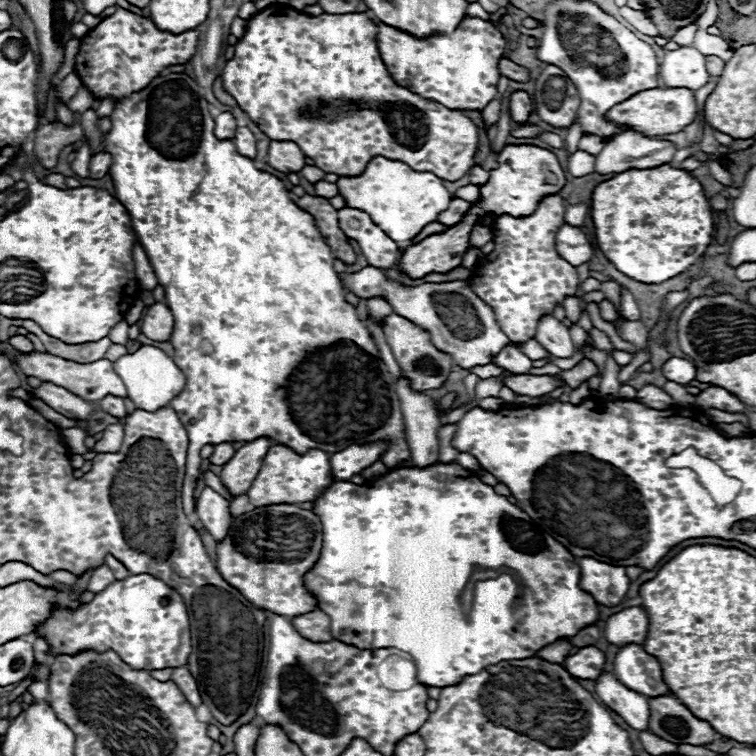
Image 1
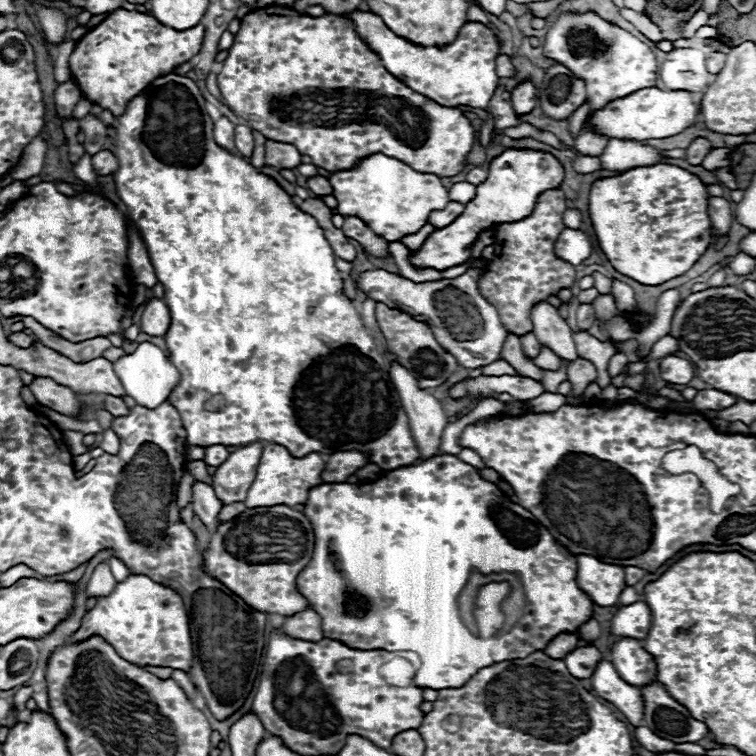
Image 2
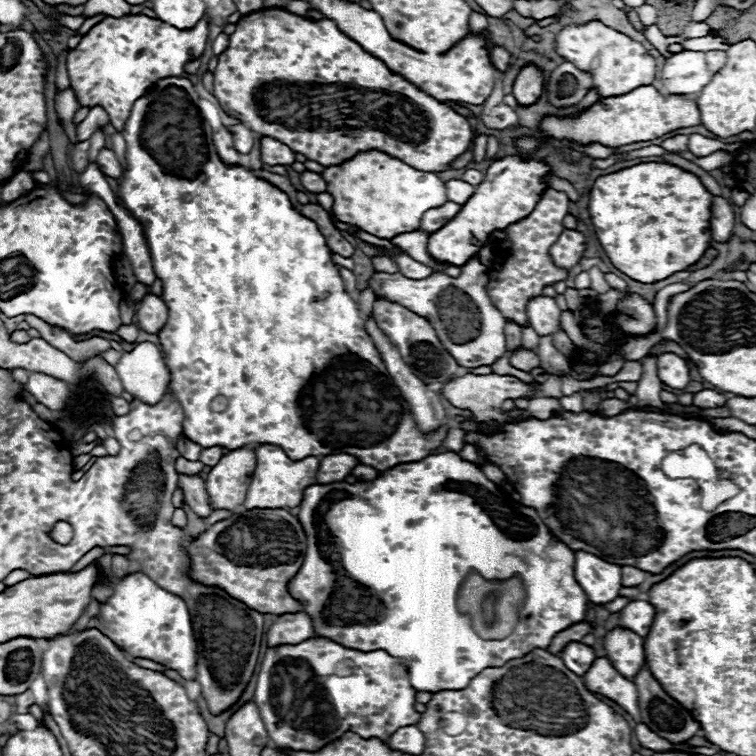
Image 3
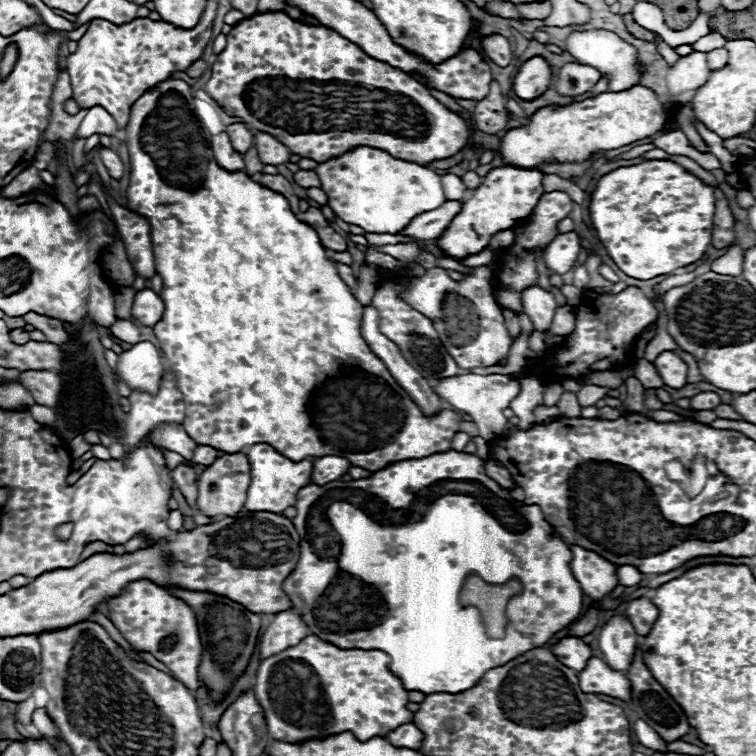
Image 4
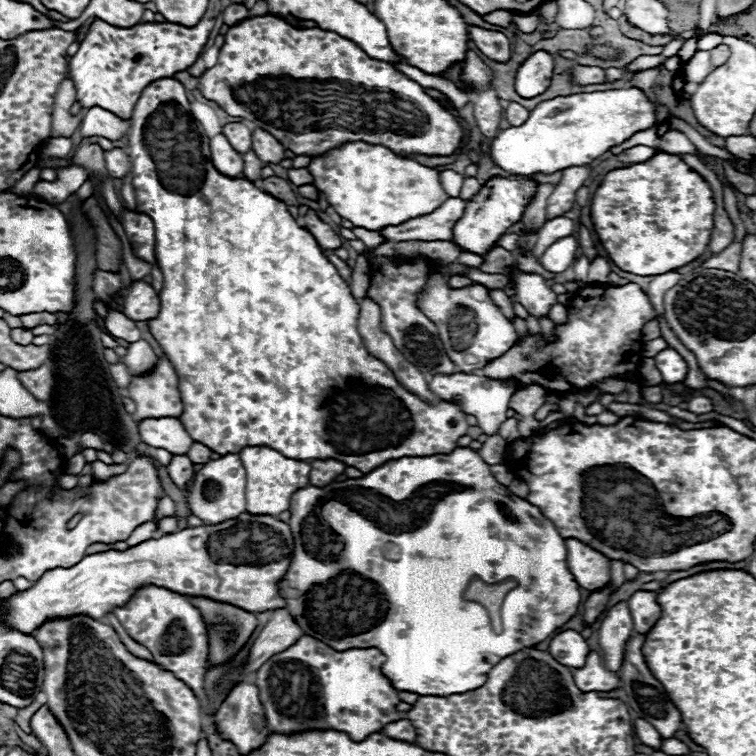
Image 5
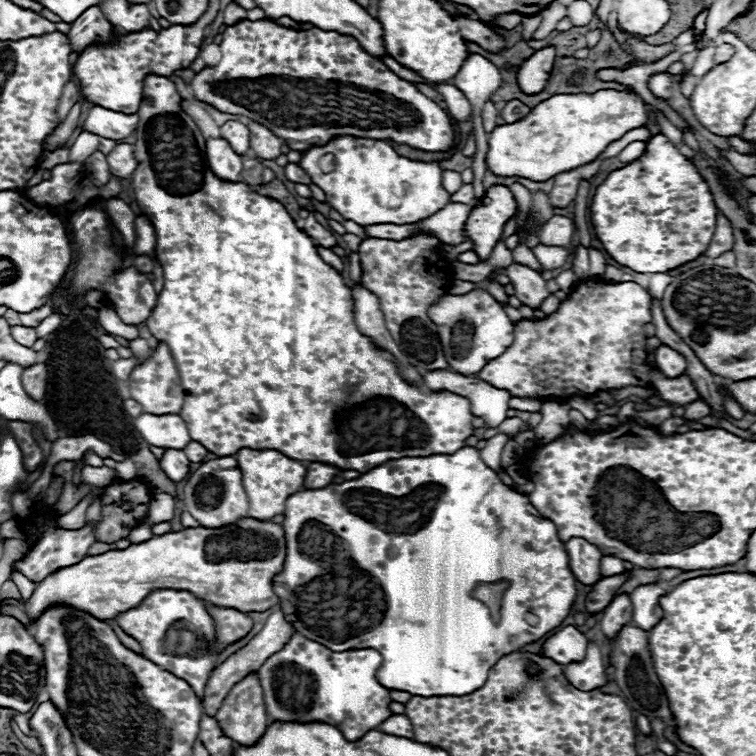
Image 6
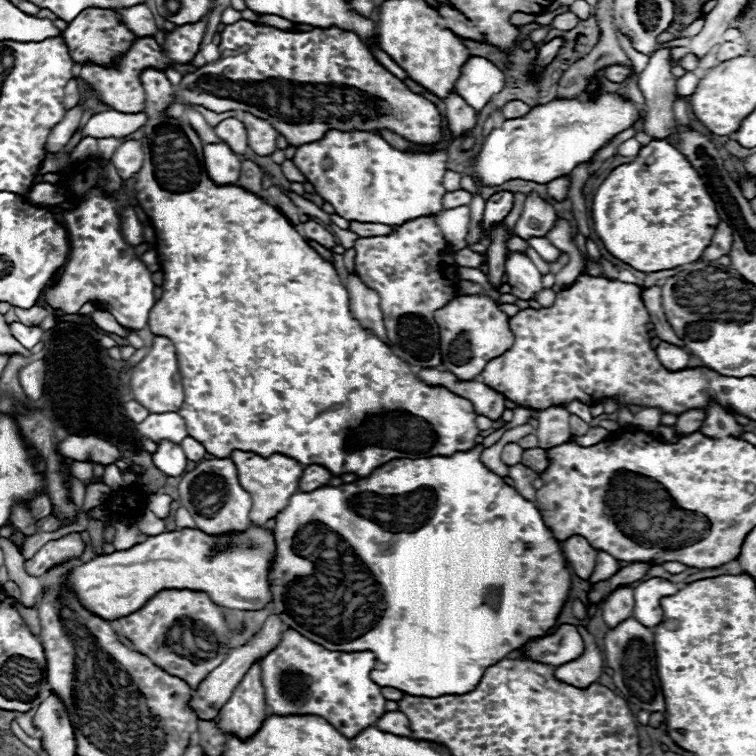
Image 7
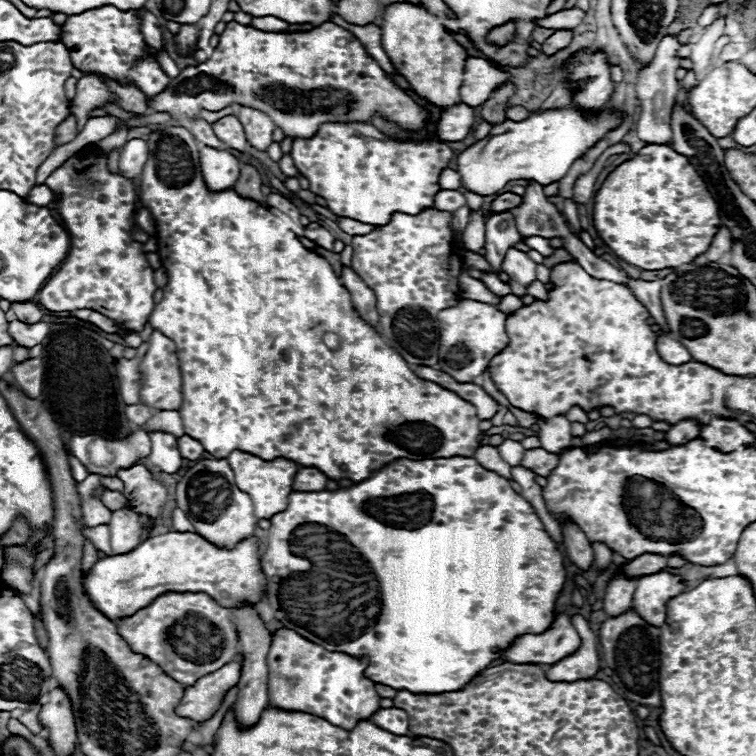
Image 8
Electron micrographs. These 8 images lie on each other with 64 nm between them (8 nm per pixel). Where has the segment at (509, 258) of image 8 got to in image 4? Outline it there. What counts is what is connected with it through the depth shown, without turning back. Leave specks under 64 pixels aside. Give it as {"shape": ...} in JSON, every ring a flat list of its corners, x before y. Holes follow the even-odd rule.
{"shape":[[538,284,536,286,528,286,528,288,522,290,522,306,524,306,524,312,530,316,532,324,538,330,550,328,554,312,558,308,554,294,544,290]]}

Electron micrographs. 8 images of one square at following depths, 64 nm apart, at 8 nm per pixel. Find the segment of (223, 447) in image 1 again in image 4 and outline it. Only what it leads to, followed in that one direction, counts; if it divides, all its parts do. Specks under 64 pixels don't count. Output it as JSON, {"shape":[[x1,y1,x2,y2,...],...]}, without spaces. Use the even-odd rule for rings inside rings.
{"shape":[[198,444,198,448,194,450,194,456,192,456,192,462,194,464,204,464,204,466,210,466,216,458,218,458,218,450,214,450,214,448,210,448,210,446,202,446,202,444]]}

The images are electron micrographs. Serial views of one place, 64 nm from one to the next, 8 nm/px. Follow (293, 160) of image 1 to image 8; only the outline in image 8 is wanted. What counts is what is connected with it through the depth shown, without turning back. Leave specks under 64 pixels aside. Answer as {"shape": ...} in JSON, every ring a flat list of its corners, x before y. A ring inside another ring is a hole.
{"shape":[[238,106,238,114,236,118,240,120,246,140,258,148,258,150,266,150,272,142,272,130,274,130,274,122,260,110,248,108,248,106]]}

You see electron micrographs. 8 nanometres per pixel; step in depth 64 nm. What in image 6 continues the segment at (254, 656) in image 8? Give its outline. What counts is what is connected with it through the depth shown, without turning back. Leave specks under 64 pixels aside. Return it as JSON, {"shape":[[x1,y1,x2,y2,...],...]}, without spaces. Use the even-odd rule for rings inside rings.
{"shape":[[256,672,240,680,216,714,222,732,238,744,254,744,266,730,266,706]]}

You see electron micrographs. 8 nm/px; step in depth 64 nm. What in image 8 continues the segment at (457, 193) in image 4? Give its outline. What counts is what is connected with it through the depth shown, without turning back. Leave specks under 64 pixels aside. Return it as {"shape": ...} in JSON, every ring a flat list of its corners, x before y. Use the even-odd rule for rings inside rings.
{"shape":[[444,168,440,174,440,188,442,190,458,190,460,188,460,174,456,170]]}

